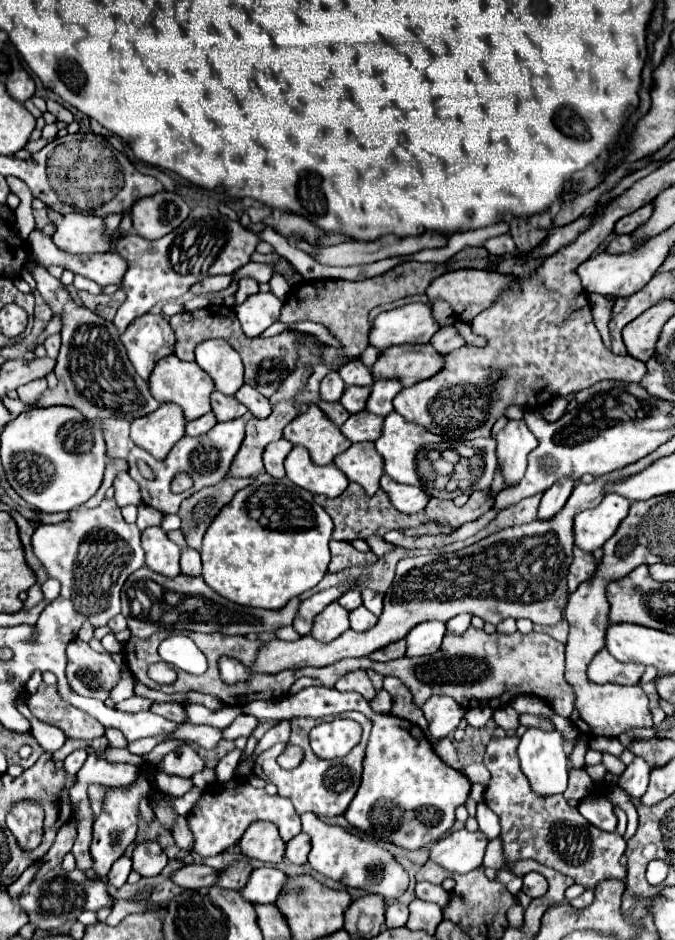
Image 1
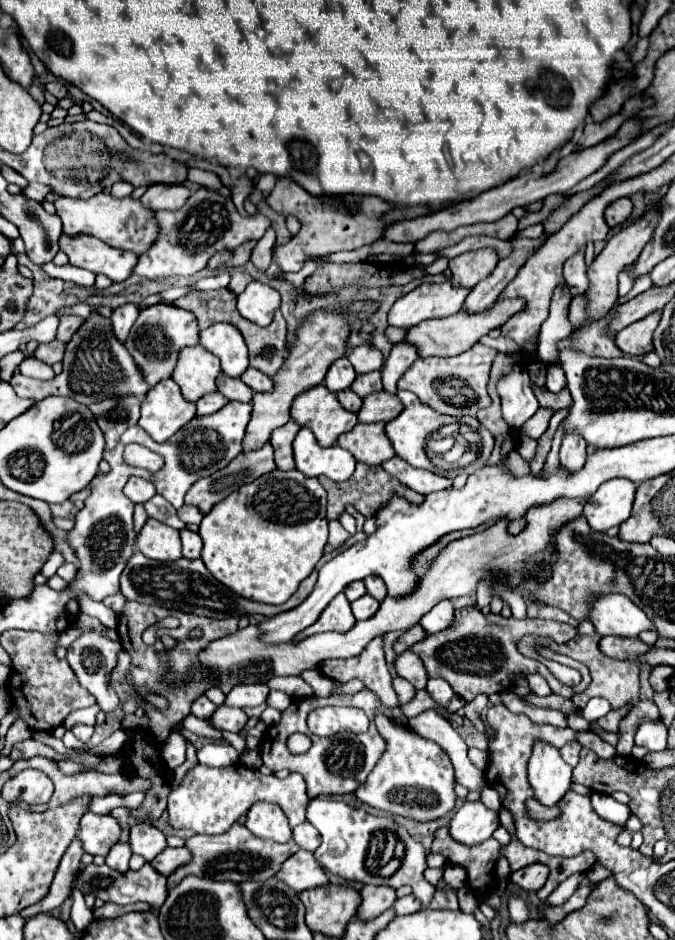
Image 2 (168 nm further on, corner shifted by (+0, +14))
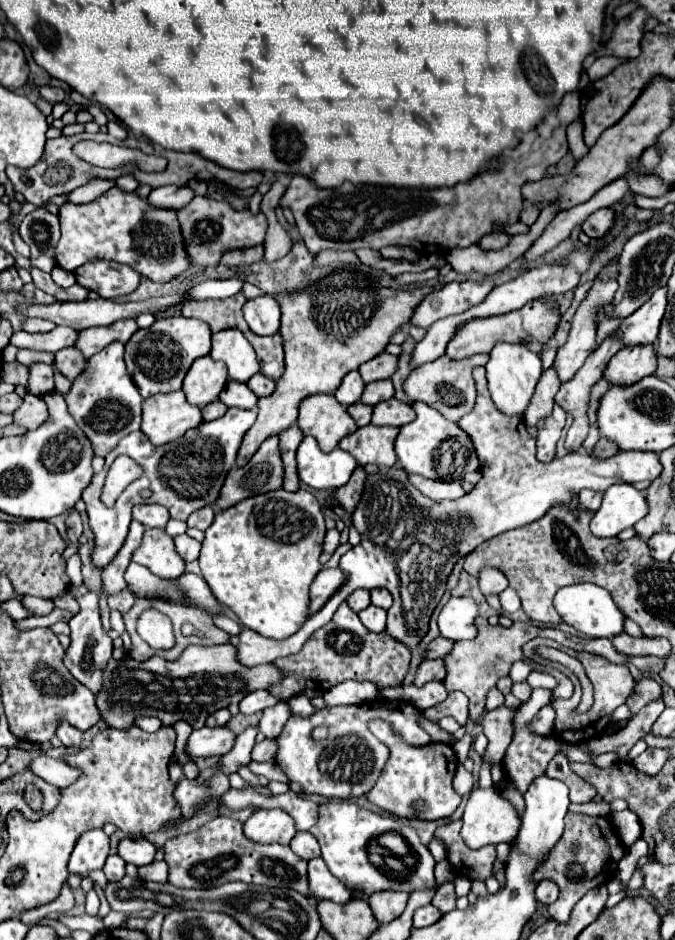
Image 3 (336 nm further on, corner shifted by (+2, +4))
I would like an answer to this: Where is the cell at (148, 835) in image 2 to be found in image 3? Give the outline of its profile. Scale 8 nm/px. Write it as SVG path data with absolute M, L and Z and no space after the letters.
M124 838L118 844L118 854L130 864L146 866L146 864L154 862L156 846L146 838Z

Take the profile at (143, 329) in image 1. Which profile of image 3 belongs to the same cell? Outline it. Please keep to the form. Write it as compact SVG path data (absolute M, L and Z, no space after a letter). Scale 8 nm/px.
M172 316L172 318L158 318L150 328L138 330L126 342L126 368L132 376L134 384L138 386L142 398L150 398L160 392L174 392L182 388L182 380L190 368L190 364L206 356L210 352L210 330L208 324L196 318Z

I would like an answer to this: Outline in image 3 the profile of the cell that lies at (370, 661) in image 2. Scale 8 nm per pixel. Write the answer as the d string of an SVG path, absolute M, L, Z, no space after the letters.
M342 602L332 616L332 620L316 630L304 644L304 648L298 654L274 660L274 664L284 672L284 680L270 688L274 696L280 700L288 700L290 696L298 694L304 688L312 688L318 692L326 692L328 688L344 682L344 680L358 680L358 682L374 682L378 690L400 686L404 680L404 674L408 670L410 662L410 650L400 642L388 636L386 632L374 634L360 624L358 614L348 608L346 602Z

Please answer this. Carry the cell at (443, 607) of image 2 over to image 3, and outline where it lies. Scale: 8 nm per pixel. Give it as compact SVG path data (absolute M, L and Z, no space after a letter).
M450 598L438 614L440 636L448 640L468 640L476 636L476 614L478 608L472 598Z

